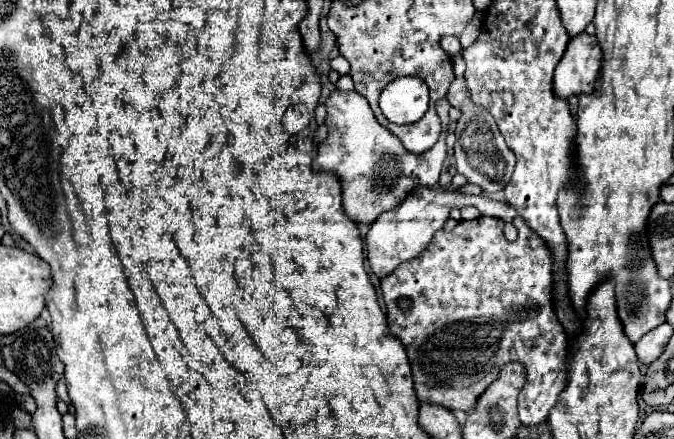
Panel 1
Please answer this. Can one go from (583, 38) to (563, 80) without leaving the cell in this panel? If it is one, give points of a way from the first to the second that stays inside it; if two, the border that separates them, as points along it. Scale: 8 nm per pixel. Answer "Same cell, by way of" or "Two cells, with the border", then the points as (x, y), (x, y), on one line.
Same cell, by way of (566, 72)

